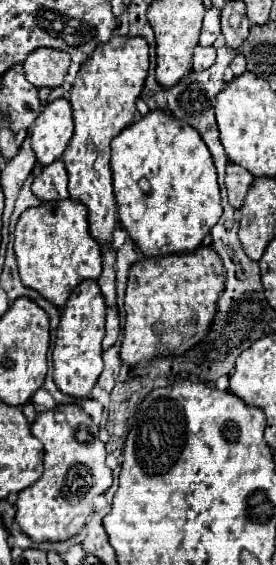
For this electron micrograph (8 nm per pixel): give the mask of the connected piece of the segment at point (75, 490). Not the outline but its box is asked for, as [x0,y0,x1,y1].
[16,403,112,543]

